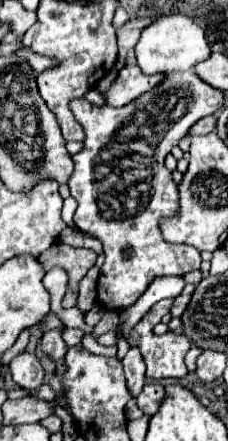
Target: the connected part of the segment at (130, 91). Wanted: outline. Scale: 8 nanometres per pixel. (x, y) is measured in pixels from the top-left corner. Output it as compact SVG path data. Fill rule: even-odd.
M125 66L125 68L121 68L117 80L113 82L113 86L105 94L105 98L115 108L125 106L131 100L135 100L137 96L157 88L157 84L161 84L163 78L165 76L161 76L161 74L143 74L139 66Z

